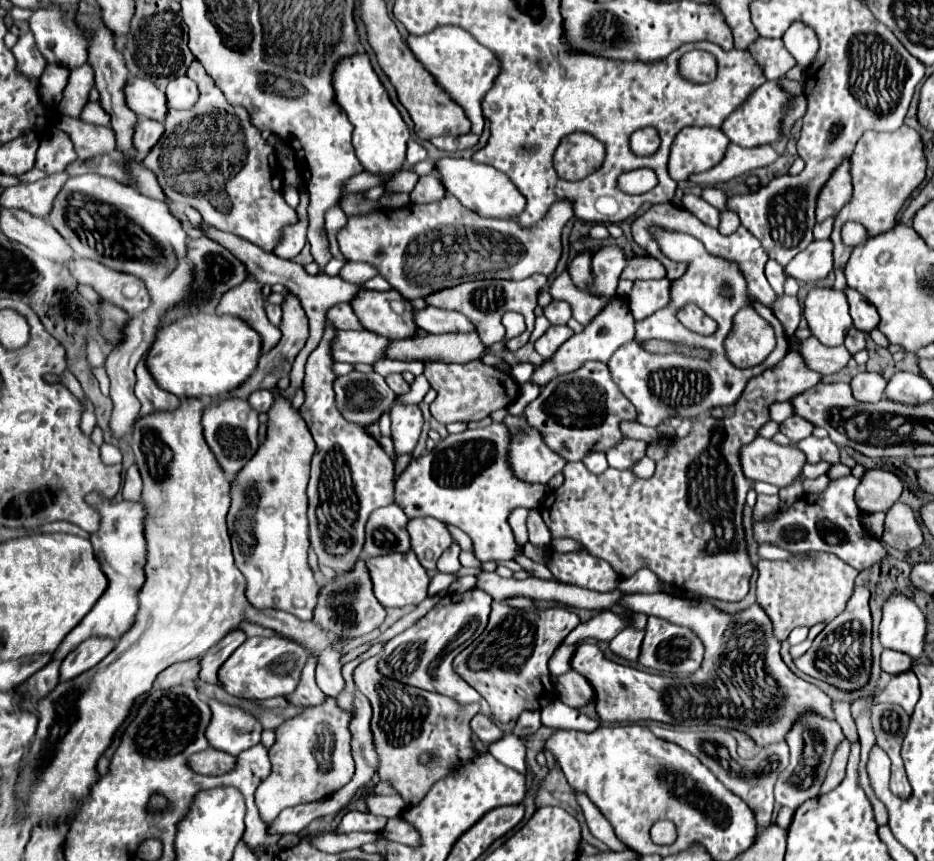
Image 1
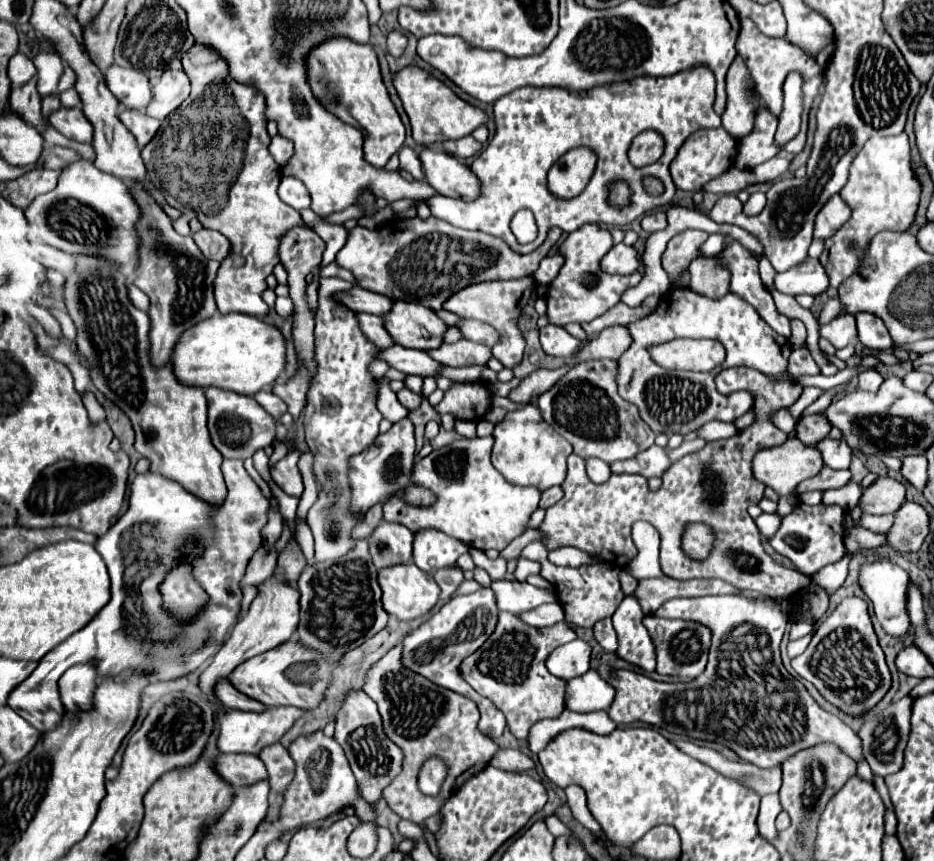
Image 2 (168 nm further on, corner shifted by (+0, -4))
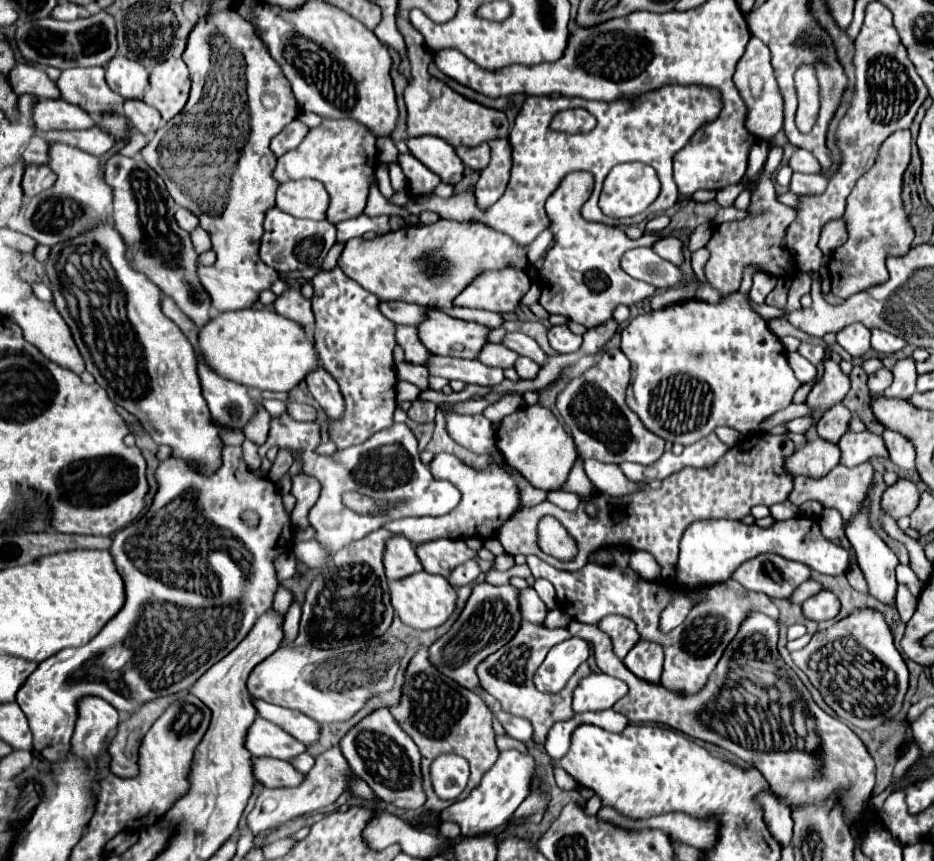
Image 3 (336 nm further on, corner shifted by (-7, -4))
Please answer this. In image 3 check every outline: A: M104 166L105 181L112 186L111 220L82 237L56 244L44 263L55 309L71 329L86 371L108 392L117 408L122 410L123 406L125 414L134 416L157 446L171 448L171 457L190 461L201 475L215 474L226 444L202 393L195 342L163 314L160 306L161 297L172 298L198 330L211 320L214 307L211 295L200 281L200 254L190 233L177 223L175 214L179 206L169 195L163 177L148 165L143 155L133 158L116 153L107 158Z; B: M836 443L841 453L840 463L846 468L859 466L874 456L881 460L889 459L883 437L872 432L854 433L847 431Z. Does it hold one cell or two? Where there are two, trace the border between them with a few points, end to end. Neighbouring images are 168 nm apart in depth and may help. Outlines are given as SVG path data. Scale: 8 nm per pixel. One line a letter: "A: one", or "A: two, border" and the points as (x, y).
A: two, border (111, 219), (126, 246), (125, 257), (129, 265), (135, 271), (141, 272), (163, 295)
B: one

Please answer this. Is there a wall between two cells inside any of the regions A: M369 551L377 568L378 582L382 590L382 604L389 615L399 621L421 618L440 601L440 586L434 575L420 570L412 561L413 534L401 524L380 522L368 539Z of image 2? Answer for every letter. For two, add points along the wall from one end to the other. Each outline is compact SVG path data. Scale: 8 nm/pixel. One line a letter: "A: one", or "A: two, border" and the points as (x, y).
A: two, border (411, 562), (391, 565), (377, 571)

